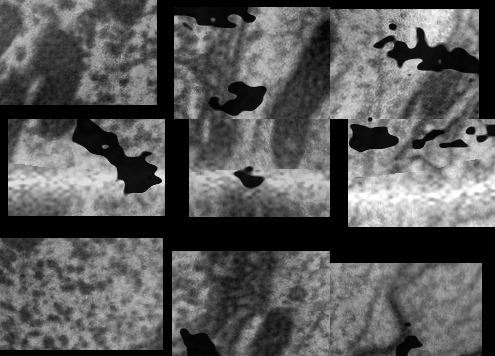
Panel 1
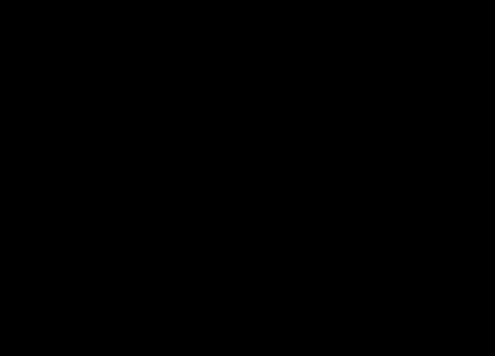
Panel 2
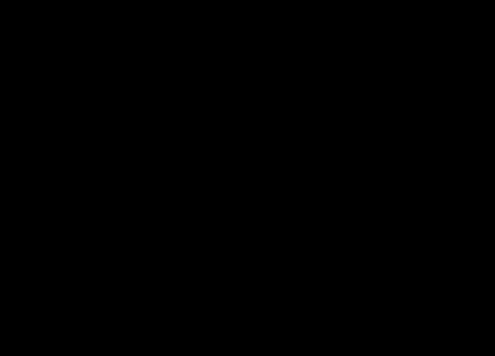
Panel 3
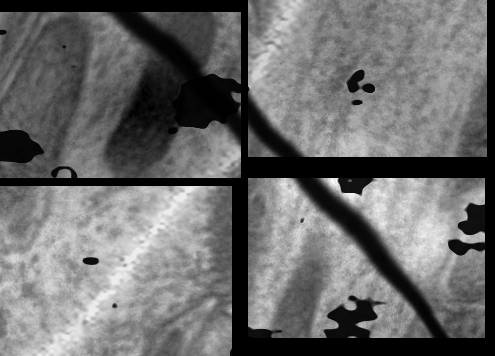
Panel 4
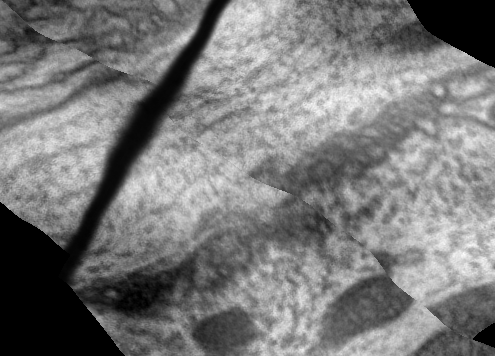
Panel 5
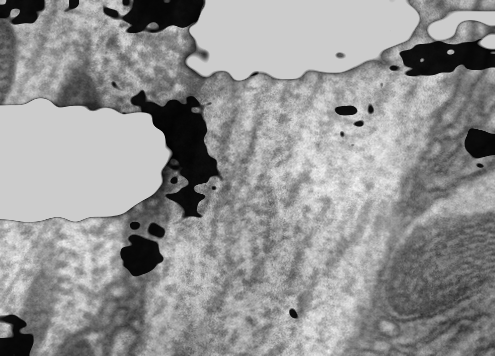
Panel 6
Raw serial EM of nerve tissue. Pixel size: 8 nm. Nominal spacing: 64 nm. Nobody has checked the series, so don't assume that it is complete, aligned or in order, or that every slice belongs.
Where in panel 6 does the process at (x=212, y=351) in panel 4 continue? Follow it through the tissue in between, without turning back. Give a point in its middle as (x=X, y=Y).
(x=124, y=341)

